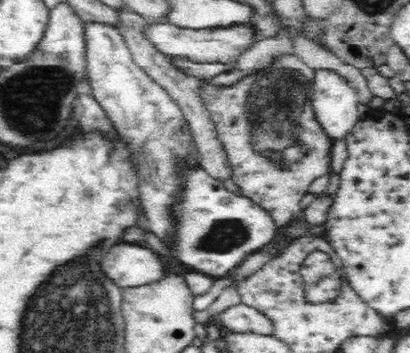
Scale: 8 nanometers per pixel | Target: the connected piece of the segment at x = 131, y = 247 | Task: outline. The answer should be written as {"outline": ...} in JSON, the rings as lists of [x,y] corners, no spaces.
{"outline":[[[134,243],[113,244],[101,258],[103,274],[121,289],[157,282],[165,269],[160,255]]]}

